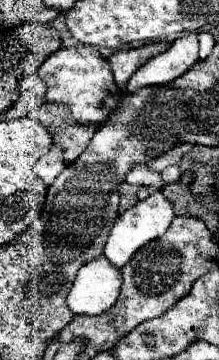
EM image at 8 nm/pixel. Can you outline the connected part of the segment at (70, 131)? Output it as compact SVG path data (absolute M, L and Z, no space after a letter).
M51 103L43 105L37 111L37 117L49 129L53 141L63 147L65 163L73 163L85 151L87 143L99 129L99 127L85 127L73 123L73 119L69 119L69 107L57 107Z

